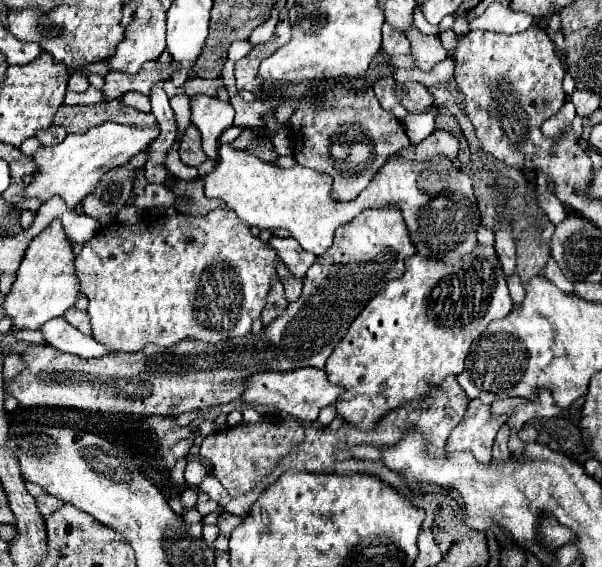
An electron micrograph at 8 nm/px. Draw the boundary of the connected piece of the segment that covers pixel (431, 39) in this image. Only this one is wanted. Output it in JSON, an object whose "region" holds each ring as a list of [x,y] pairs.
{"region":[[[414,25],[406,31],[410,41],[410,57],[416,61],[416,67],[422,71],[430,71],[436,63],[448,57],[448,51],[442,47],[436,35],[422,35]]]}

